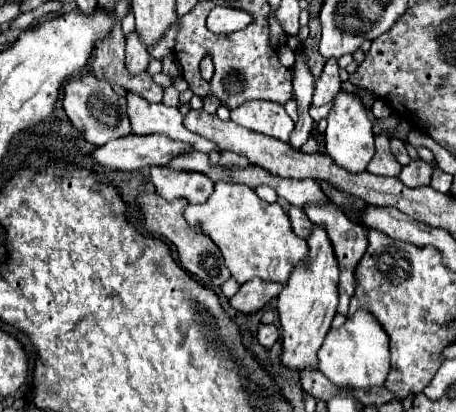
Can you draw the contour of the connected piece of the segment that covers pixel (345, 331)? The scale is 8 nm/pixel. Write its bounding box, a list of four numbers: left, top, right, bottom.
[318,309,388,387]

